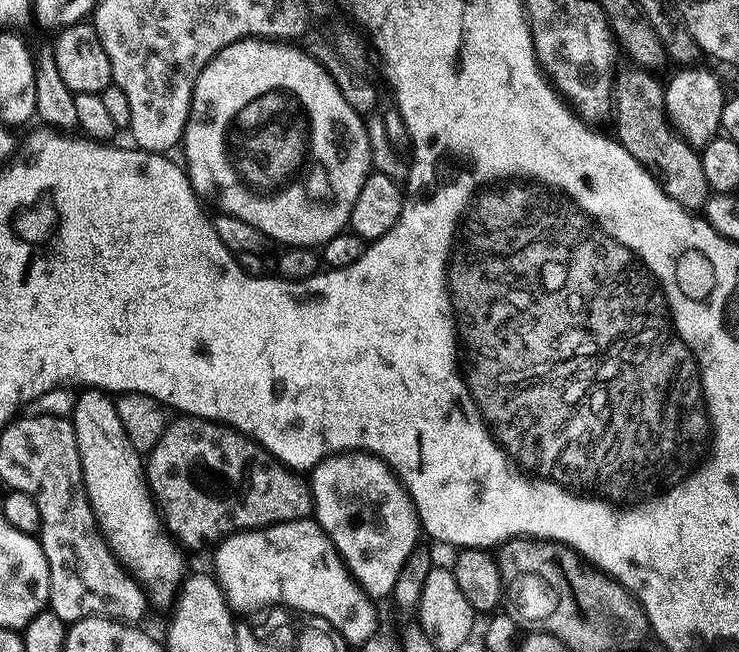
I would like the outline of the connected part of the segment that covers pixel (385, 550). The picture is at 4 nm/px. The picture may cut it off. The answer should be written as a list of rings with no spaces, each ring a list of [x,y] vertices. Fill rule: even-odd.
[[[361,451],[341,453],[340,460],[342,466],[320,475],[318,484],[311,485],[314,519],[338,550],[353,580],[369,596],[376,592],[376,580],[384,584],[392,576],[392,568],[400,575],[403,564],[418,548],[420,518],[408,491],[383,460]]]

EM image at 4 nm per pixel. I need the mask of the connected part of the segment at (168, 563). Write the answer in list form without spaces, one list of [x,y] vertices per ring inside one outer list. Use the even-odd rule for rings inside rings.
[[[85,387],[76,400],[70,419],[76,431],[84,490],[92,504],[98,527],[119,557],[146,587],[153,605],[167,609],[176,599],[184,569],[185,553],[168,535],[148,486],[146,464],[141,453],[126,438],[116,401],[103,388]]]

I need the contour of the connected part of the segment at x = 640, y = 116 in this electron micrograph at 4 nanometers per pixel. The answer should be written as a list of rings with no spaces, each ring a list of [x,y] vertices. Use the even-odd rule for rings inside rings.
[[[629,66],[615,73],[612,81],[612,110],[611,119],[616,119],[615,139],[619,140],[620,145],[637,160],[643,168],[651,170],[656,179],[670,194],[672,198],[689,210],[703,209],[704,203],[708,199],[710,189],[706,182],[706,170],[702,170],[702,162],[697,149],[693,148],[679,132],[675,125],[668,118],[668,111],[664,105],[664,84],[656,81],[651,71],[639,66]]]

